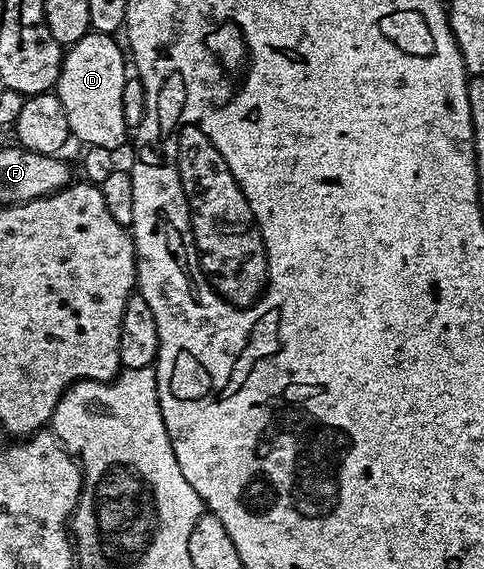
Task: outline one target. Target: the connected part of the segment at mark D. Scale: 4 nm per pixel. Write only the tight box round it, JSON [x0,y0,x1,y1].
[55,30,127,148]

